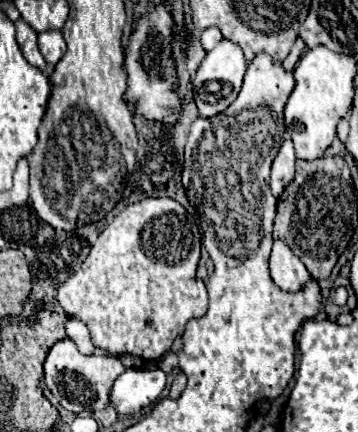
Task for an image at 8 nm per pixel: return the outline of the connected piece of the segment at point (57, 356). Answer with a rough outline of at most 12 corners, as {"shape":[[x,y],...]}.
{"shape":[[56,341],[44,381],[72,411],[108,405],[126,365],[112,355],[82,355]]}

